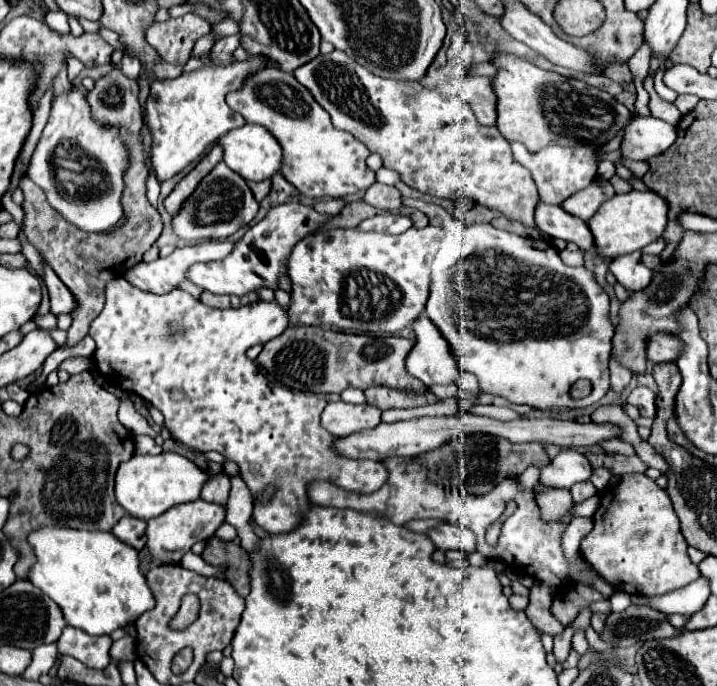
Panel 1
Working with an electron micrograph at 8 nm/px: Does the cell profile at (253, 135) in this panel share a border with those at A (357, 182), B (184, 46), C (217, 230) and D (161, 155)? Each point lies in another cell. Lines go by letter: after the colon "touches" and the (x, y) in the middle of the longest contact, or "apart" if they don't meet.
A: touches (273, 137)
B: apart
C: touches (233, 171)
D: touches (229, 131)

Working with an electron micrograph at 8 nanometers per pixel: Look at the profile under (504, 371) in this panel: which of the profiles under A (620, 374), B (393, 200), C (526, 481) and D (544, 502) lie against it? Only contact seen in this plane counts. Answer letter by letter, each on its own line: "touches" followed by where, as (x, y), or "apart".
A: touches (609, 372)
B: apart
C: apart
D: apart

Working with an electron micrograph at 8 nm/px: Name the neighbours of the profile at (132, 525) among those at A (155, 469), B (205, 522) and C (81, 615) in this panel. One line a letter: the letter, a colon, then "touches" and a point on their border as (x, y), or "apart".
A: touches (135, 517)
B: touches (145, 534)
C: touches (124, 541)

